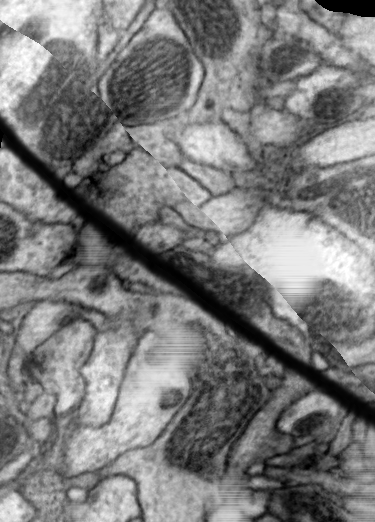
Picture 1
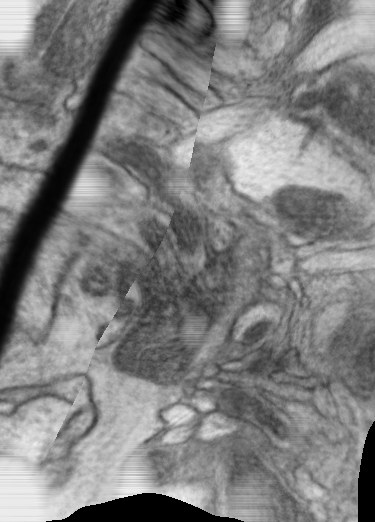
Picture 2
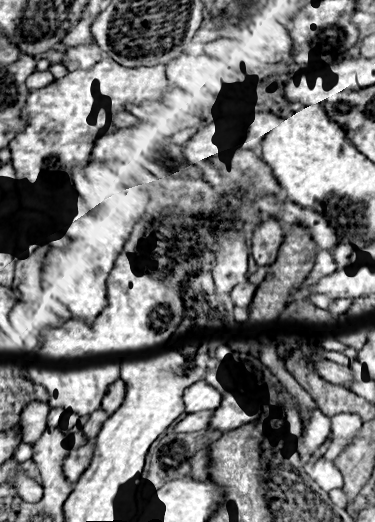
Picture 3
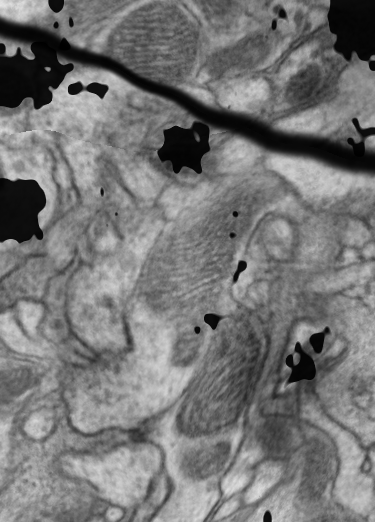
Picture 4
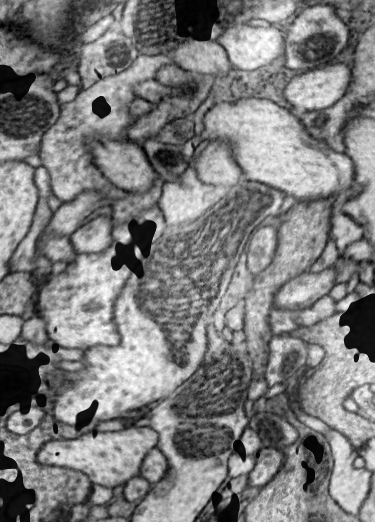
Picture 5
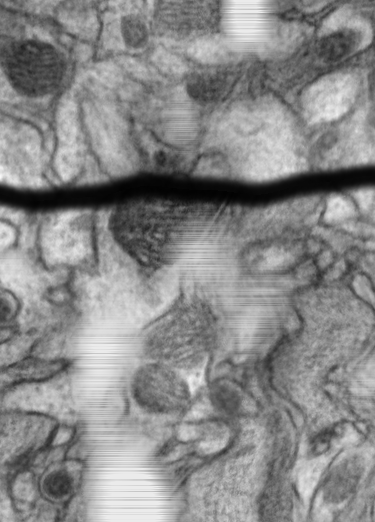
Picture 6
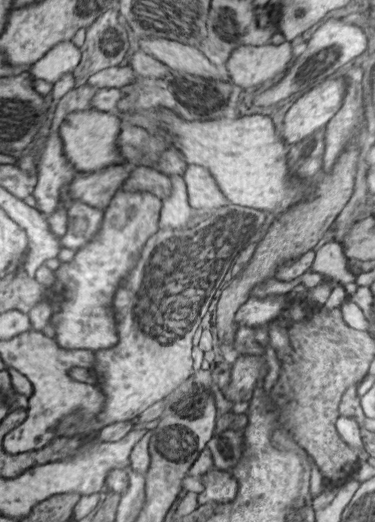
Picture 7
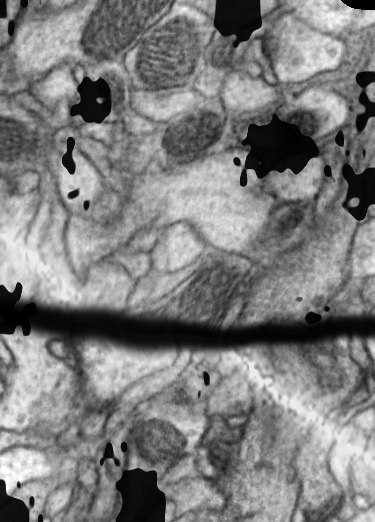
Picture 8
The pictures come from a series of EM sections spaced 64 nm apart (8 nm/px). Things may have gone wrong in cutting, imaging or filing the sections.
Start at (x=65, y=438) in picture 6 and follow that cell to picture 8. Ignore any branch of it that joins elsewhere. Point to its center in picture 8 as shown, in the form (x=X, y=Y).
(x=60, y=500)

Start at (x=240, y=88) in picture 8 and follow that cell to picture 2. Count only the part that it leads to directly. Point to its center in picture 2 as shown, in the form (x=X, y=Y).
(x=275, y=41)

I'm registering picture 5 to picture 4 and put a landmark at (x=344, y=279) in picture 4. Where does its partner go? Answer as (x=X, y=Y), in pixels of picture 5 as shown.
(x=322, y=285)

